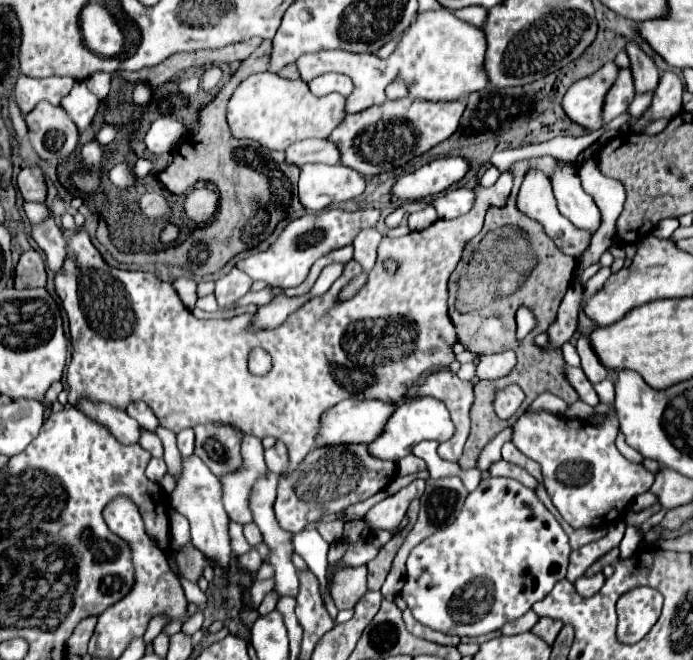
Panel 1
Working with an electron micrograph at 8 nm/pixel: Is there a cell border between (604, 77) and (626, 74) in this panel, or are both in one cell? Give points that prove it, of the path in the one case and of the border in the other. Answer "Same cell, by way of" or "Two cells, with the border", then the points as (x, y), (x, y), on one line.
Two cells, with the border (605, 124), (601, 116), (604, 110), (604, 101), (608, 91), (618, 78), (621, 68)

